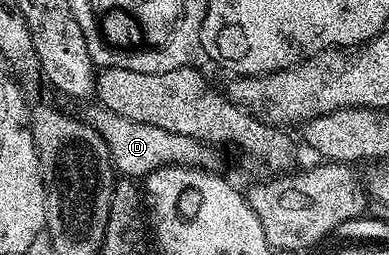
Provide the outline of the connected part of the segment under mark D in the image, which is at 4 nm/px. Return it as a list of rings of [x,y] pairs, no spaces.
[[[100,105],[94,108],[94,111],[87,115],[87,122],[89,126],[95,128],[99,137],[103,137],[118,176],[141,181],[155,169],[172,163],[176,163],[179,167],[199,167],[202,171],[222,170],[222,152],[210,144],[201,143],[191,137],[183,137],[182,134],[167,133],[167,129],[159,129],[157,125],[143,125],[143,121],[131,121],[127,117],[119,117],[119,113],[111,113],[111,109]]]

